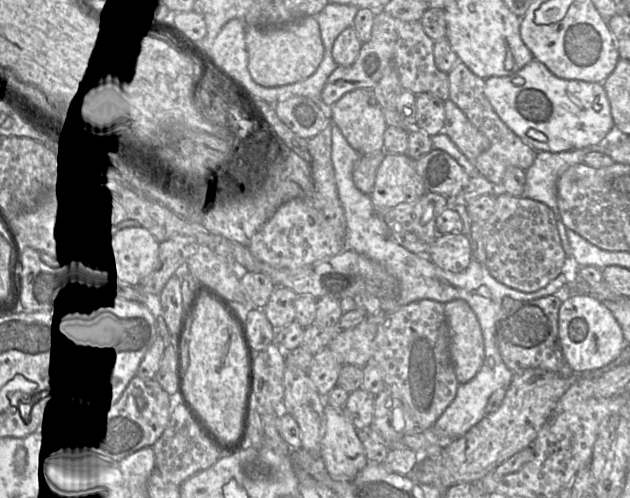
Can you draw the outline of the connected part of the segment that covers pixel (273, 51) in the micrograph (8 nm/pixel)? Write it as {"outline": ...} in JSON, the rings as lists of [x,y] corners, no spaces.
{"outline":[[[305,17],[273,28],[247,26],[245,44],[252,80],[263,87],[280,87],[308,79],[323,59],[323,44],[316,17]]]}

